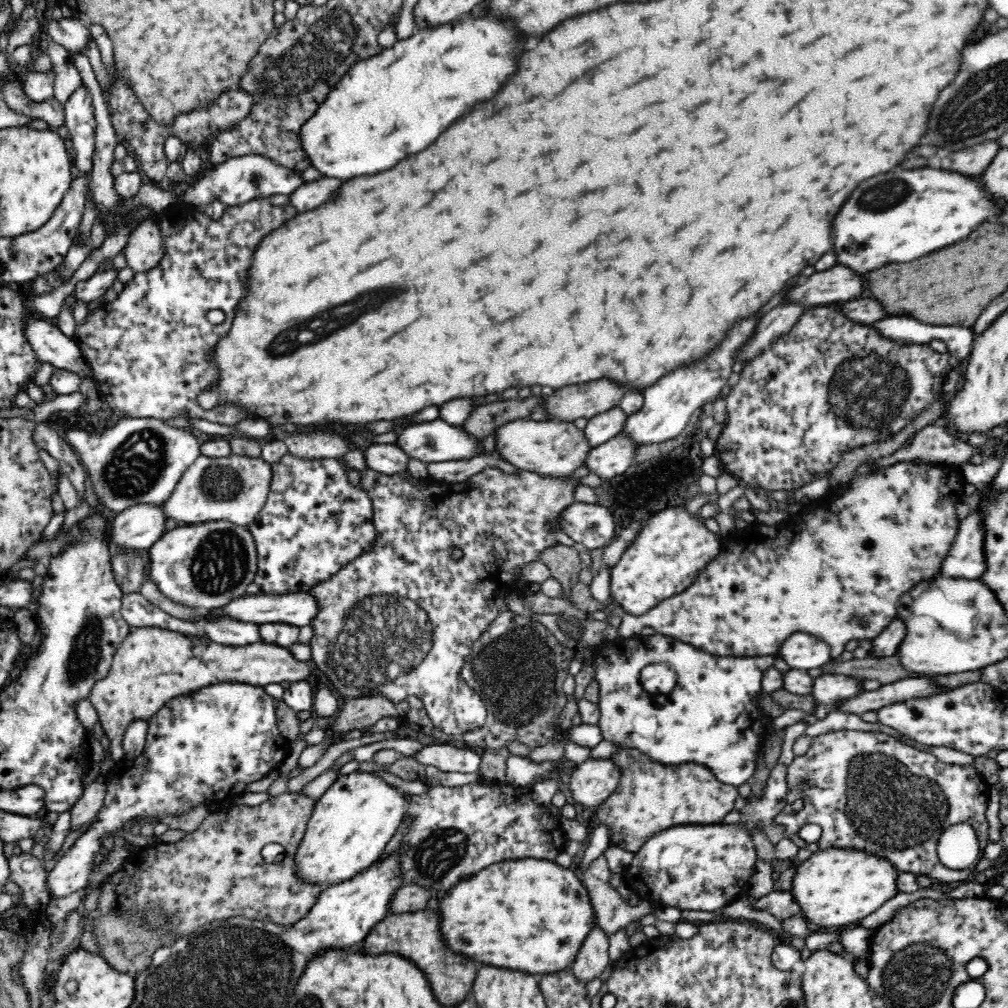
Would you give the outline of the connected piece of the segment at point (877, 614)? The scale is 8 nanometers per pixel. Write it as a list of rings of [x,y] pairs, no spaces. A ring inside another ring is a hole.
[[[920,460],[902,461],[890,466],[884,466],[882,470],[876,470],[872,462],[864,462],[858,466],[855,476],[847,484],[851,489],[837,499],[831,501],[820,497],[818,500],[801,501],[801,509],[794,516],[789,516],[788,521],[782,523],[769,523],[762,518],[757,523],[748,526],[747,529],[734,530],[726,536],[720,536],[720,550],[714,560],[708,562],[708,566],[694,578],[694,582],[680,594],[674,594],[659,602],[646,614],[634,615],[624,613],[621,624],[617,628],[618,636],[625,639],[636,637],[644,626],[654,628],[658,634],[672,636],[680,642],[695,646],[706,653],[716,656],[748,656],[778,655],[782,643],[797,632],[808,633],[822,639],[829,645],[832,660],[839,660],[840,654],[844,652],[844,645],[849,640],[872,640],[876,638],[893,620],[898,617],[898,600],[904,592],[908,592],[923,581],[939,574],[944,558],[949,553],[950,547],[956,538],[959,522],[956,520],[956,504],[961,502],[964,496],[964,475],[956,464],[945,462],[925,462]]]

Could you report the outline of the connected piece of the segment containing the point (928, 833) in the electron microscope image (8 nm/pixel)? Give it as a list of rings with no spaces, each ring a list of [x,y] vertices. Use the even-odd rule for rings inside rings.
[[[835,730],[827,732],[826,734],[821,734],[815,737],[812,737],[812,744],[810,744],[810,749],[804,756],[796,756],[793,758],[791,763],[787,766],[786,770],[786,783],[788,783],[788,794],[786,794],[786,804],[782,809],[782,813],[778,814],[774,818],[774,822],[779,826],[785,826],[786,837],[790,840],[793,840],[799,848],[807,848],[813,853],[819,850],[826,850],[827,848],[840,848],[842,850],[852,848],[858,848],[858,850],[866,850],[868,854],[874,855],[880,858],[888,858],[890,863],[899,870],[899,872],[912,872],[916,875],[928,876],[930,878],[937,878],[942,882],[956,882],[956,881],[966,881],[968,878],[972,878],[972,874],[976,867],[976,862],[979,862],[984,858],[984,848],[988,844],[988,820],[986,819],[986,810],[988,796],[991,786],[984,776],[981,775],[977,770],[975,765],[960,765],[960,764],[947,764],[938,761],[934,755],[930,752],[922,752],[922,750],[916,750],[912,746],[908,746],[904,742],[899,741],[898,739],[886,735],[880,731],[870,731],[864,732],[859,730]],[[959,822],[966,822],[970,824],[975,830],[977,839],[979,840],[979,855],[977,856],[977,861],[972,863],[969,867],[966,867],[962,870],[954,870],[948,867],[945,867],[937,855],[937,842],[940,838],[940,834],[952,826],[952,824],[958,824]],[[808,824],[817,824],[822,829],[822,834],[819,840],[815,843],[808,843],[803,839],[798,837],[798,832],[805,825]]]

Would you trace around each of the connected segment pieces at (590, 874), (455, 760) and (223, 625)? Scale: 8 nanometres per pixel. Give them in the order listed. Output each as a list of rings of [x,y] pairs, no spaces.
[[[602,852],[598,858],[592,860],[588,868],[583,868],[581,880],[588,889],[597,925],[608,937],[655,909],[653,902],[647,898],[636,906],[625,903],[620,893],[608,883],[611,873]]]
[[[434,743],[422,748],[413,758],[442,772],[476,773],[482,756],[481,751],[475,748]]]
[[[210,617],[203,623],[207,637],[218,644],[244,646],[261,640],[259,625],[232,617]]]

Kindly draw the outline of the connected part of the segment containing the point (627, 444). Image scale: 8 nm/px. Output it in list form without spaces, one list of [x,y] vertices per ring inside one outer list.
[[[620,433],[608,442],[592,448],[584,460],[584,466],[602,479],[614,478],[634,463],[637,447],[626,433]]]

